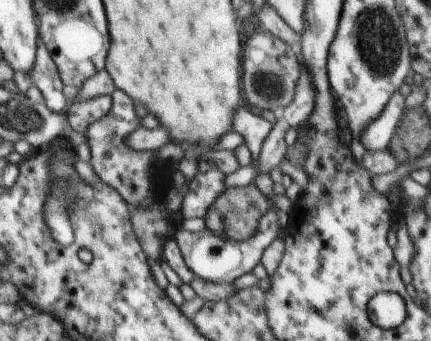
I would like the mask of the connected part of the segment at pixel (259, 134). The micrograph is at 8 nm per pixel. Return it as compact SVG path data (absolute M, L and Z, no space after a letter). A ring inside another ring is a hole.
M238 107L232 117L232 130L244 137L244 142L252 155L252 164L256 163L256 157L260 155L262 143L272 131L273 124L263 117L254 115L246 107Z

